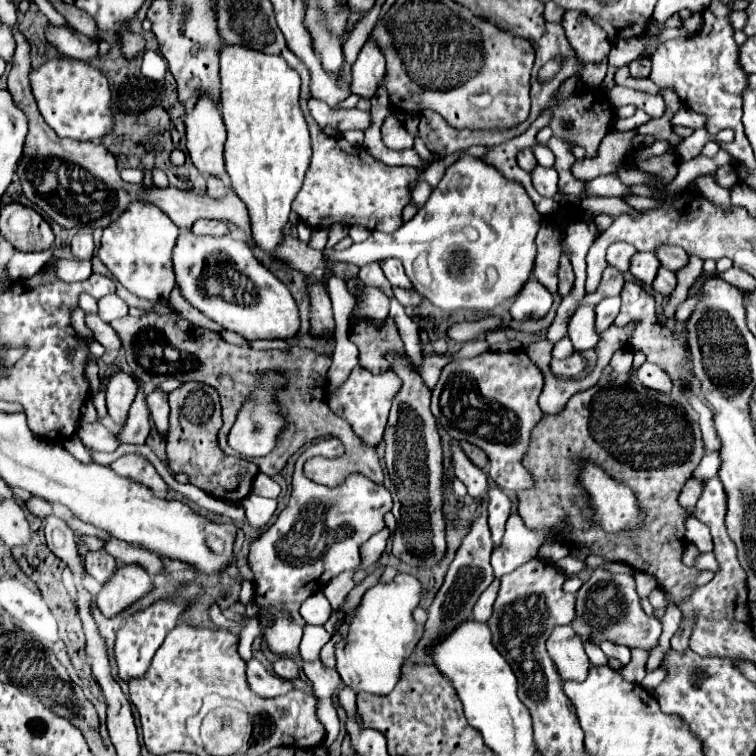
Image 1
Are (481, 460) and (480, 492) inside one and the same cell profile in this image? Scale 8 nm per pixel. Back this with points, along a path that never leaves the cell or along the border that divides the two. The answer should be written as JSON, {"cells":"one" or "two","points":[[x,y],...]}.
{"cells":"two","points":[[458,442],[459,445],[462,447],[464,454],[466,454],[466,456],[468,456],[468,458],[476,466],[478,466],[478,468],[486,470]]}

